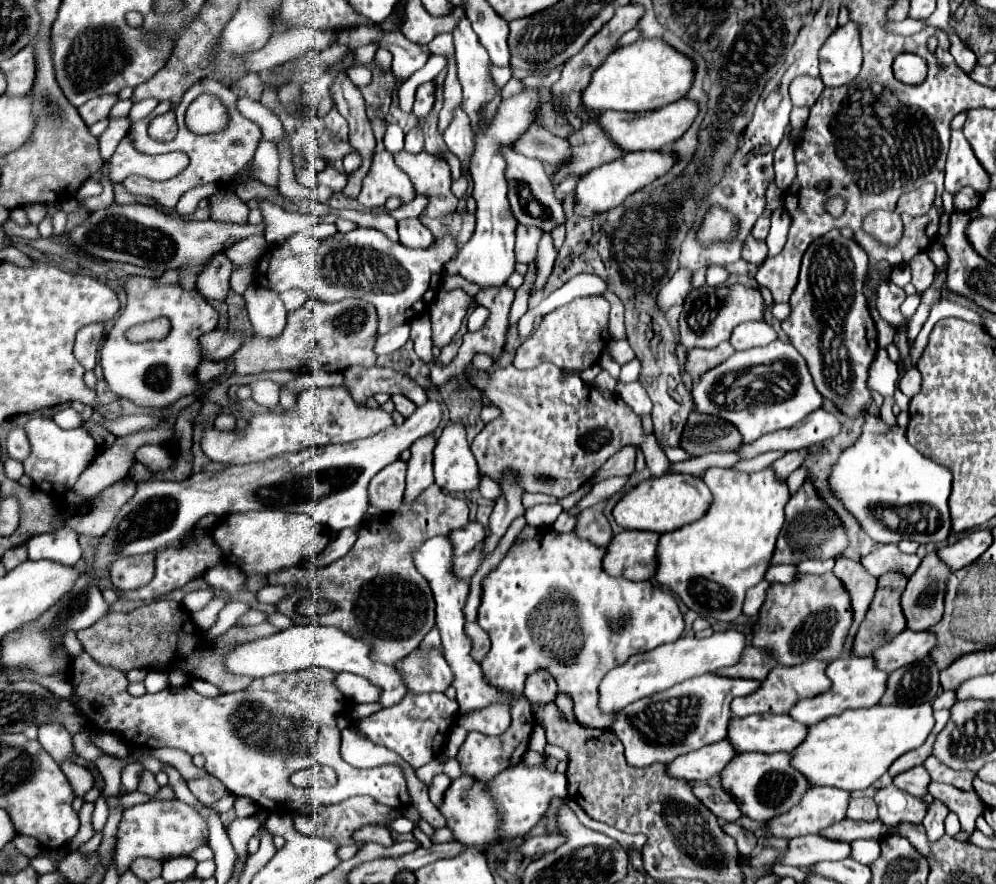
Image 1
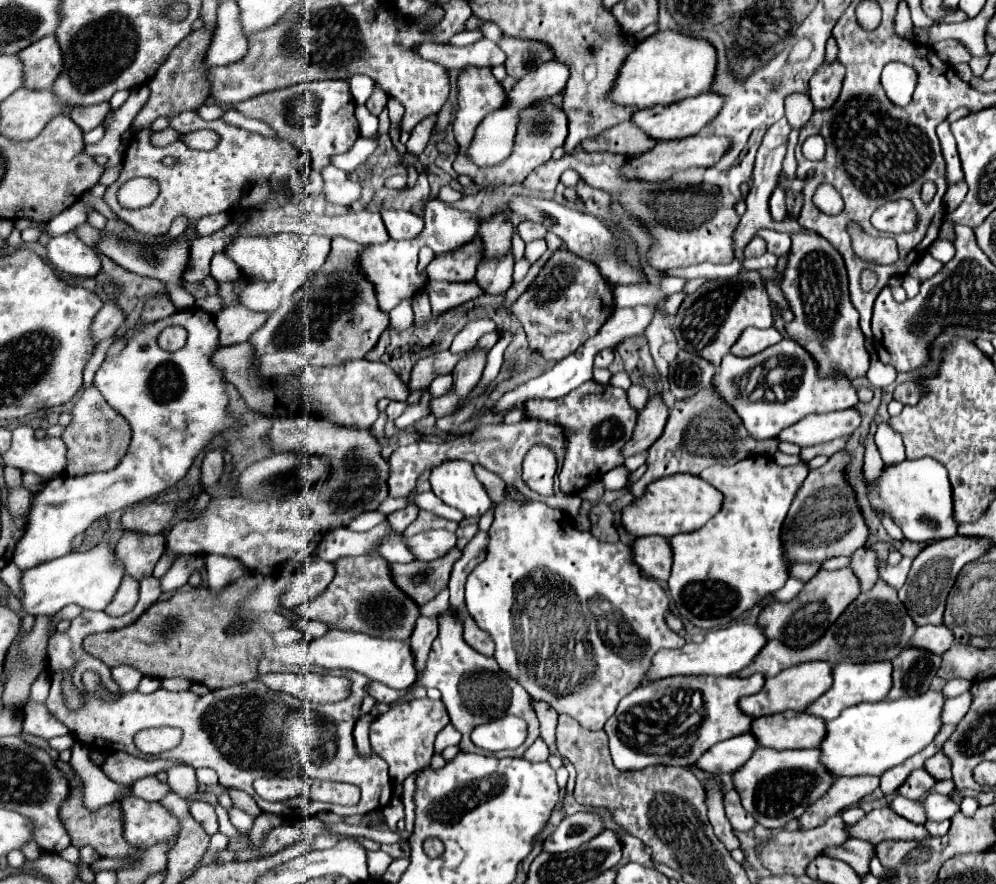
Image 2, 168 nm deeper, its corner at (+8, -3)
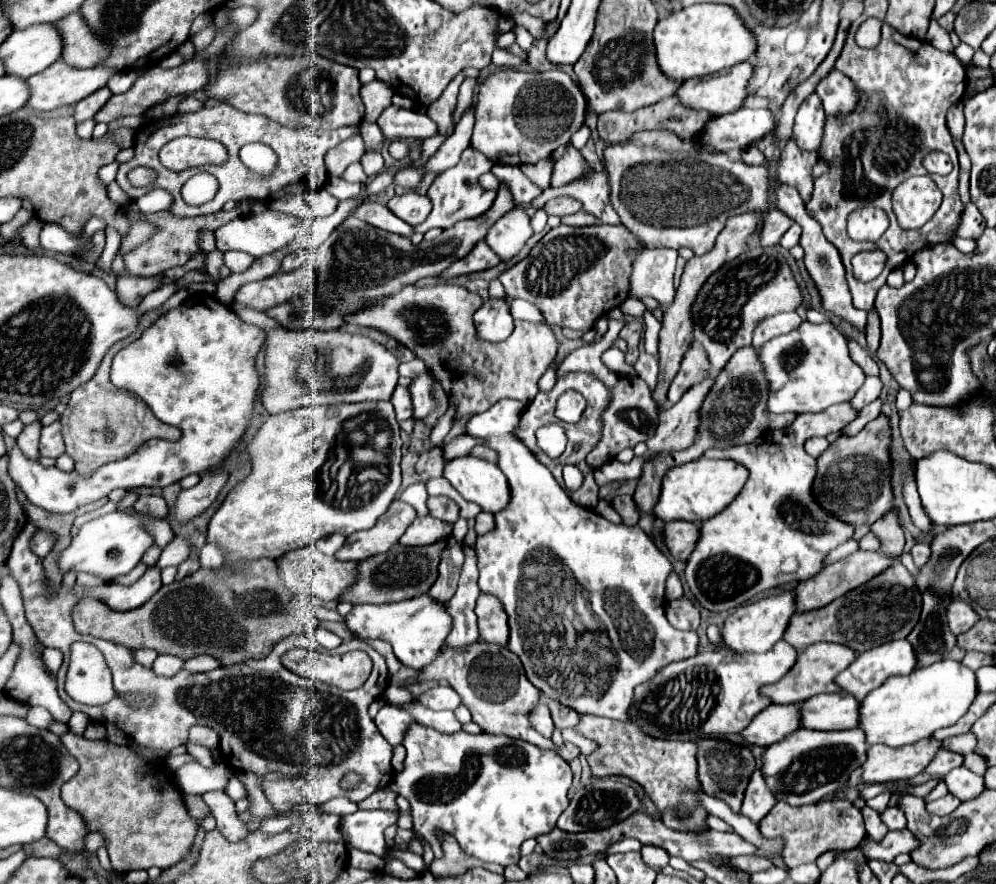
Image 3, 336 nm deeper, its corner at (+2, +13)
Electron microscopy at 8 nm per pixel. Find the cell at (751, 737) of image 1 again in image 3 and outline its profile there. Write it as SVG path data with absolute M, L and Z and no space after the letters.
M846 692L818 694L800 704L800 726L810 730L846 730L858 726L858 704Z

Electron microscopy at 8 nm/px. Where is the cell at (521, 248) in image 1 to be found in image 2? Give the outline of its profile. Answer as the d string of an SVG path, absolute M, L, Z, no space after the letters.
M526 220L526 222L522 222L518 226L518 232L520 232L520 236L522 236L524 242L532 242L536 238L544 238L548 230L544 228L544 224L536 224L532 220Z

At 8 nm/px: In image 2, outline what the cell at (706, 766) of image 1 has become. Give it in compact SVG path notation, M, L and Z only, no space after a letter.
M746 732L712 746L696 764L698 768L702 768L712 776L718 776L724 772L736 772L740 764L748 762L748 758L756 748L758 748L756 738L752 736L752 732Z

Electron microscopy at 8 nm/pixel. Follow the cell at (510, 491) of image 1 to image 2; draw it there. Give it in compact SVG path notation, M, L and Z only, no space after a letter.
M478 532L462 550L462 556L456 560L452 576L450 576L450 608L456 608L456 612L464 612L464 584L468 574L476 568L476 564L480 564L484 560L484 552L488 546L488 534L486 532Z

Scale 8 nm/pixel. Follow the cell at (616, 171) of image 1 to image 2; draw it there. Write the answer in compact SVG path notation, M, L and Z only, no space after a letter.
M696 134L696 136L688 136L684 140L664 140L660 144L656 144L650 152L644 152L640 156L634 156L632 160L626 162L626 166L622 168L622 172L628 178L644 178L644 180L668 180L672 174L680 172L680 170L688 170L688 168L710 168L712 164L720 162L720 158L724 156L724 152L728 152L728 148L732 148L732 140L728 140L726 136L716 136L716 134Z

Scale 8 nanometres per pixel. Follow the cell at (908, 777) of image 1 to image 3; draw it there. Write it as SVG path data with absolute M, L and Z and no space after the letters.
M940 750L934 758L932 758L932 762L926 766L926 774L930 774L930 776L934 776L934 778L942 778L942 776L946 776L946 772L950 772L952 768L956 768L956 766L960 766L962 764L962 756L958 756L958 754L954 754L954 752L946 752L946 750Z

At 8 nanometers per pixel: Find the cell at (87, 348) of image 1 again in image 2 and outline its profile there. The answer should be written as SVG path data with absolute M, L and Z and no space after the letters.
M108 298L108 300L104 302L102 310L98 312L94 324L92 324L92 334L94 334L94 338L96 338L98 342L104 340L104 338L110 338L112 334L118 332L118 328L124 324L124 320L126 320L126 314L118 308L116 300L110 300L110 298Z

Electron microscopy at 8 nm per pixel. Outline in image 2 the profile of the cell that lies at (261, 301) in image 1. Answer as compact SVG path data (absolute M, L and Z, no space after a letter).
M250 282L242 294L240 302L256 312L268 312L272 314L276 306L280 304L280 292L276 282Z

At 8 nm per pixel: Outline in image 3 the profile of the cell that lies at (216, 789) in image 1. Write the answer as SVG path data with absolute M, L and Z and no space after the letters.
M216 790L216 792L206 792L204 802L208 804L212 816L216 818L218 830L228 838L228 840L242 840L248 830L246 824L238 818L236 810L234 810L234 802L226 796L226 792Z

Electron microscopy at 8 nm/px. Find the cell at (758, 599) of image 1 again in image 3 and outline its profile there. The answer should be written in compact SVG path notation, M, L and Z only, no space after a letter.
M848 540L848 542L844 542L844 544L840 544L840 546L836 546L832 552L828 552L826 556L826 560L824 560L824 568L826 566L830 566L830 564L834 564L834 562L838 562L840 558L844 558L844 556L848 556L848 554L852 554L852 552L856 552L858 550L858 542L856 540Z

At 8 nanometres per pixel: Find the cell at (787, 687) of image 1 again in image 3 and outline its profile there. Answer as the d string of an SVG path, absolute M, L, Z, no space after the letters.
M818 642L808 646L806 650L802 650L798 654L796 664L788 670L788 674L774 682L774 684L766 684L760 688L760 694L768 696L774 704L798 704L814 694L822 694L822 692L838 692L840 688L834 684L834 676L838 672L842 672L848 664L854 662L854 652L846 646L838 646L838 644L828 644L828 642Z

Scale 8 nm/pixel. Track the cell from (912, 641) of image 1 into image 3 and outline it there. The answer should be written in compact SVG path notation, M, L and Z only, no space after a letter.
M958 600L958 602L952 602L948 608L946 608L946 620L948 620L948 626L952 630L954 636L966 632L972 628L972 624L976 624L980 618L978 614L972 610L970 604Z

